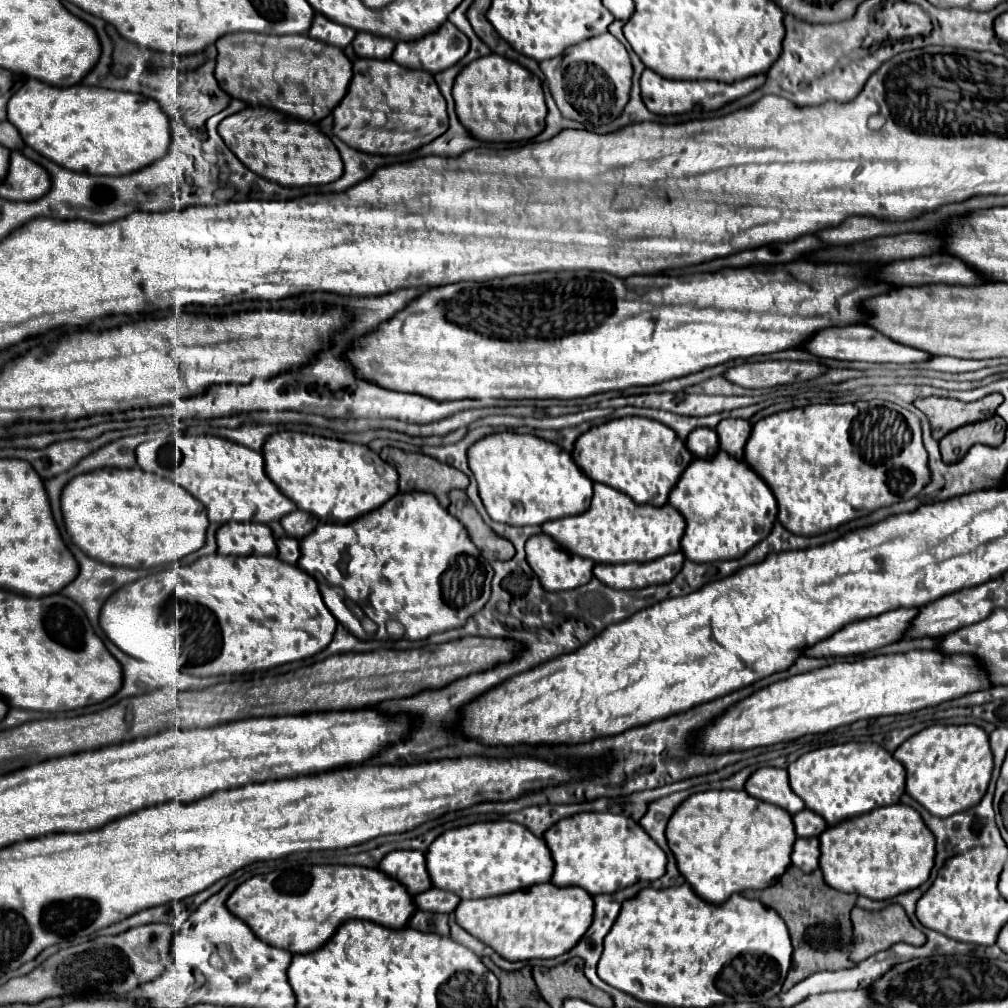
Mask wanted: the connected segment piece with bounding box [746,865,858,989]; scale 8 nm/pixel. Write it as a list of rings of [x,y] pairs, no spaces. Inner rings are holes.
[[[792,865],[772,887],[762,891],[748,891],[746,895],[776,909],[778,915],[786,921],[794,953],[792,953],[792,969],[784,981],[784,989],[794,987],[798,981],[810,977],[810,973],[816,971],[824,969],[836,971],[852,967],[848,959],[854,945],[850,911],[856,905],[858,895],[840,893],[830,885],[826,885],[820,869],[814,873],[804,873],[802,869]]]

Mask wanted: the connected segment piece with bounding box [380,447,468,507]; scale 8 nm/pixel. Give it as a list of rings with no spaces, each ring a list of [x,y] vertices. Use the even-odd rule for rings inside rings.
[[[386,447],[380,451],[380,457],[394,465],[394,469],[400,475],[400,491],[424,491],[432,493],[442,507],[448,507],[448,491],[452,489],[466,489],[468,477],[450,467],[442,465],[440,461],[434,461],[432,457],[426,457],[422,453],[404,453],[400,449]]]

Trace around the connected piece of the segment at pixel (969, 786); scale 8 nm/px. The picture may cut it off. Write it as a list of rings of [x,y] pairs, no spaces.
[[[976,725],[928,727],[906,739],[894,751],[894,757],[906,767],[906,793],[938,817],[950,817],[978,805],[994,769],[990,737]]]

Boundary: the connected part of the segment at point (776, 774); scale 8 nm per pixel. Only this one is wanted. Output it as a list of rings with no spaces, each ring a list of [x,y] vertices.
[[[776,767],[756,769],[746,781],[746,793],[750,793],[760,801],[778,805],[786,809],[790,815],[804,809],[804,801],[788,785],[786,769],[776,769]]]

